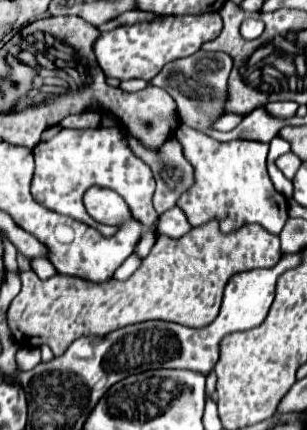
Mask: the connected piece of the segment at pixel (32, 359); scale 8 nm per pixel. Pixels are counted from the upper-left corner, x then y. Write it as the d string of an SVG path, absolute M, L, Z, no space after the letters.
M23 346L16 353L16 362L21 370L31 370L41 362L41 353L38 347Z

